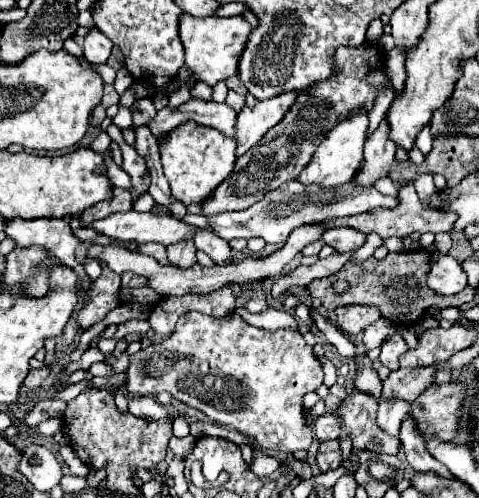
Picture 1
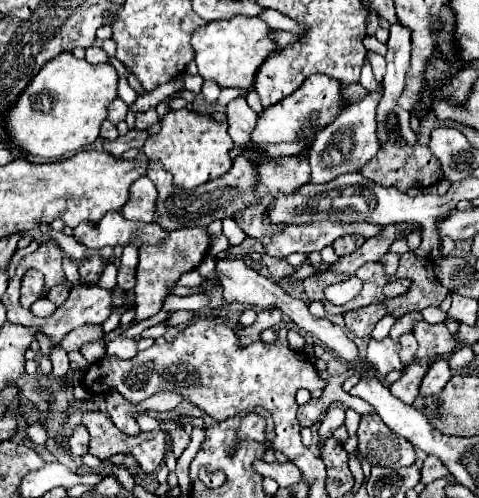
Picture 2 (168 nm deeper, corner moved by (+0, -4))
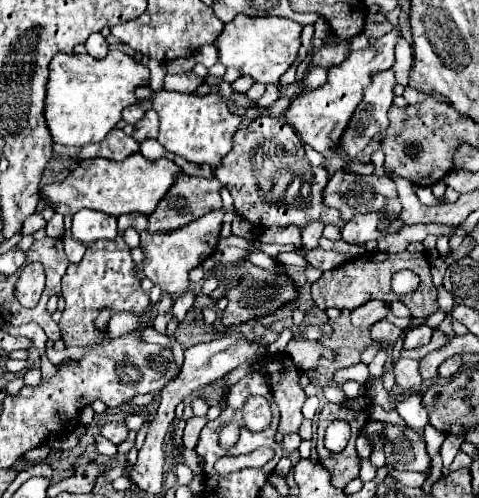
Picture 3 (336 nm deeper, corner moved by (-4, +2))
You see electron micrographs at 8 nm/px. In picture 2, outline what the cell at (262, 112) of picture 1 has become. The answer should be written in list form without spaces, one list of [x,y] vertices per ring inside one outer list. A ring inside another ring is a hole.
[[[309,76],[303,84],[303,88],[295,90],[291,96],[283,98],[279,104],[273,104],[271,108],[265,108],[257,114],[257,124],[251,132],[251,140],[255,144],[267,144],[267,142],[295,142],[303,128],[311,126],[313,120],[319,128],[327,126],[329,122],[335,120],[335,116],[343,108],[343,98],[339,94],[341,84],[333,78],[327,76]]]

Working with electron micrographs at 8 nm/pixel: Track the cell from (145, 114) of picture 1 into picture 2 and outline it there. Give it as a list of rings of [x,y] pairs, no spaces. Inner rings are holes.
[[[155,108],[147,110],[147,112],[137,112],[137,120],[135,120],[135,130],[147,130],[151,128],[153,124],[157,124],[159,118],[157,118],[157,112]]]

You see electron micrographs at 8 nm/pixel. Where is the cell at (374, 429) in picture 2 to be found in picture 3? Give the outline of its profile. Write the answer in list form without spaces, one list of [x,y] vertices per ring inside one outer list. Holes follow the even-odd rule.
[[[387,424],[385,454],[387,462],[397,470],[411,470],[411,472],[429,470],[429,456],[425,450],[423,434],[411,428],[399,428]]]

